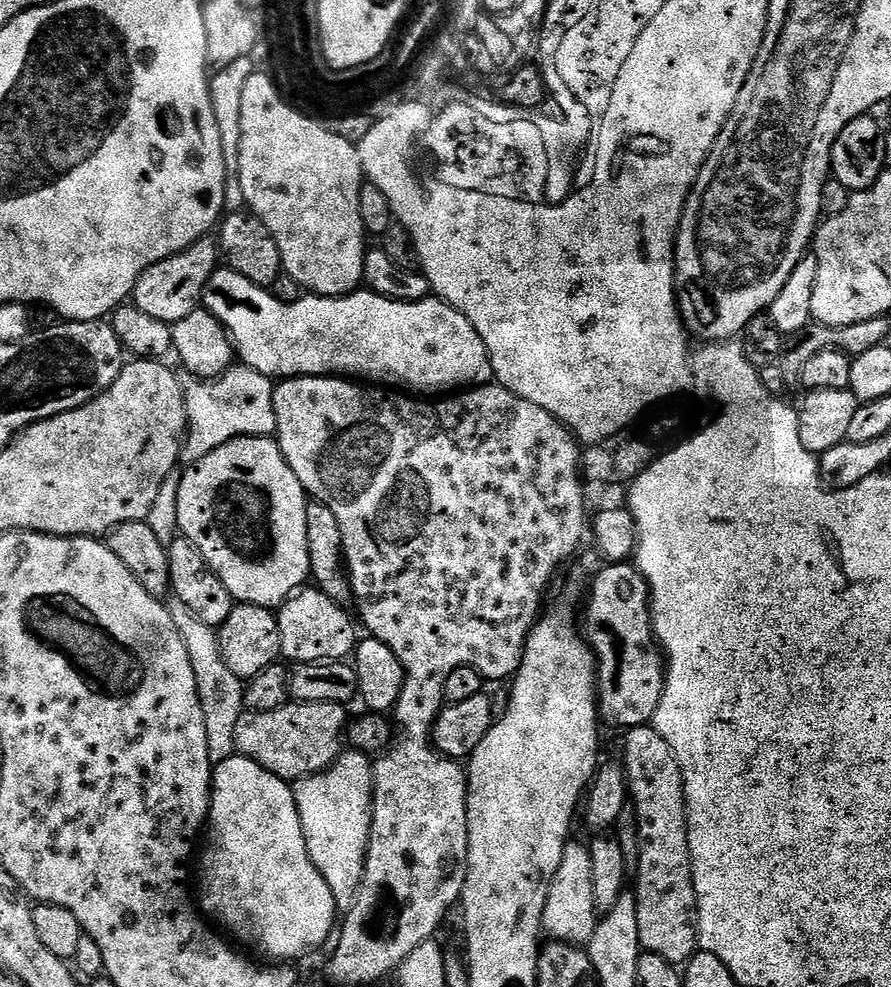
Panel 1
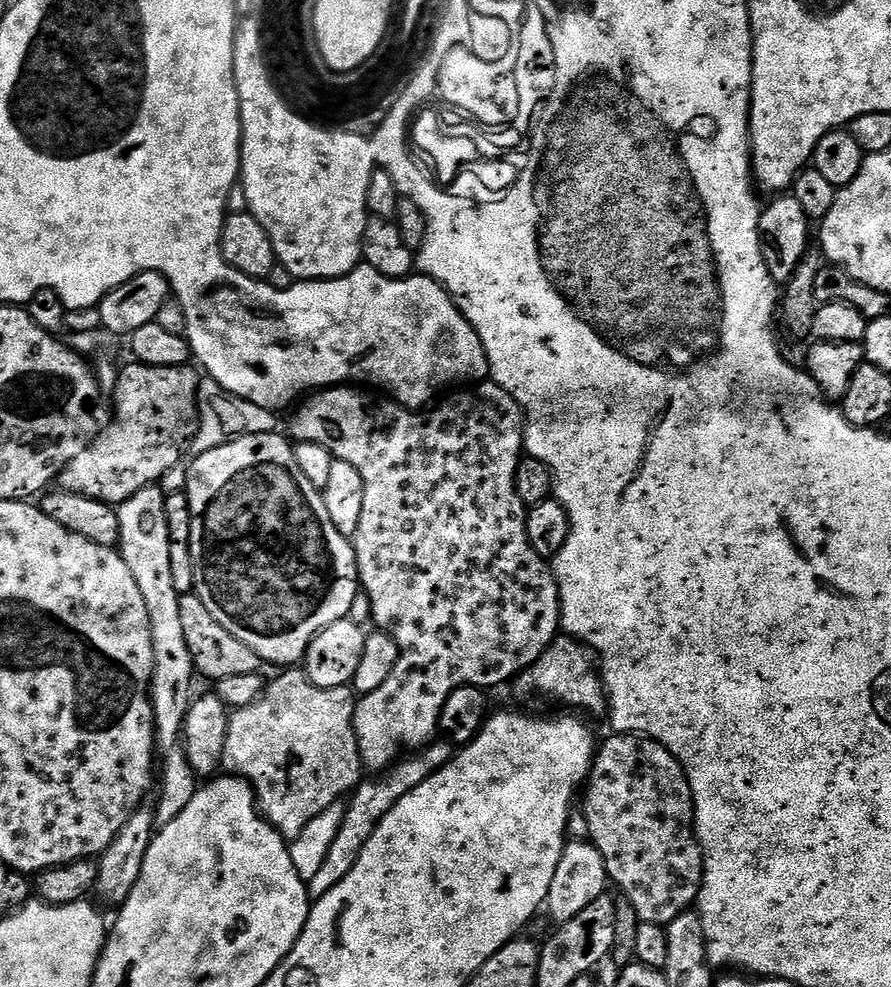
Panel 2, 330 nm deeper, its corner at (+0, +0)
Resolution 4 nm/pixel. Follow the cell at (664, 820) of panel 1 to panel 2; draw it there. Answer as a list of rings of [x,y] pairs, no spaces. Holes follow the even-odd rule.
[[[612,734],[612,737],[605,744],[603,741],[597,747],[596,757],[592,760],[592,769],[588,771],[586,787],[582,792],[582,800],[583,796],[582,811],[586,814],[586,822],[588,823],[588,840],[598,850],[598,854],[602,854],[602,858],[606,862],[609,881],[613,885],[617,884],[624,891],[621,892],[623,899],[633,903],[634,910],[638,910],[638,918],[642,924],[654,922],[666,926],[670,922],[674,922],[674,918],[678,918],[678,914],[689,911],[699,901],[700,887],[704,881],[704,851],[700,849],[700,841],[697,840],[694,831],[696,811],[692,801],[692,791],[682,766],[676,761],[674,754],[670,754],[670,750],[666,750],[666,746],[654,742],[649,736]]]

